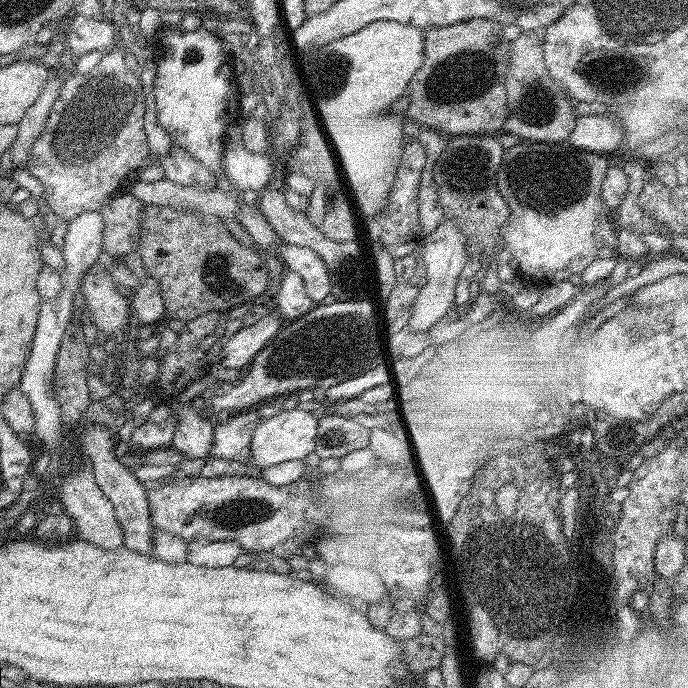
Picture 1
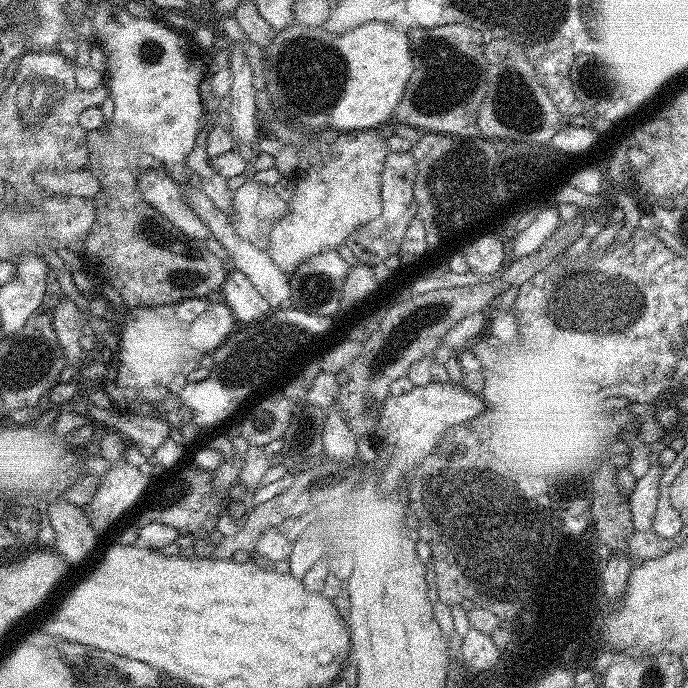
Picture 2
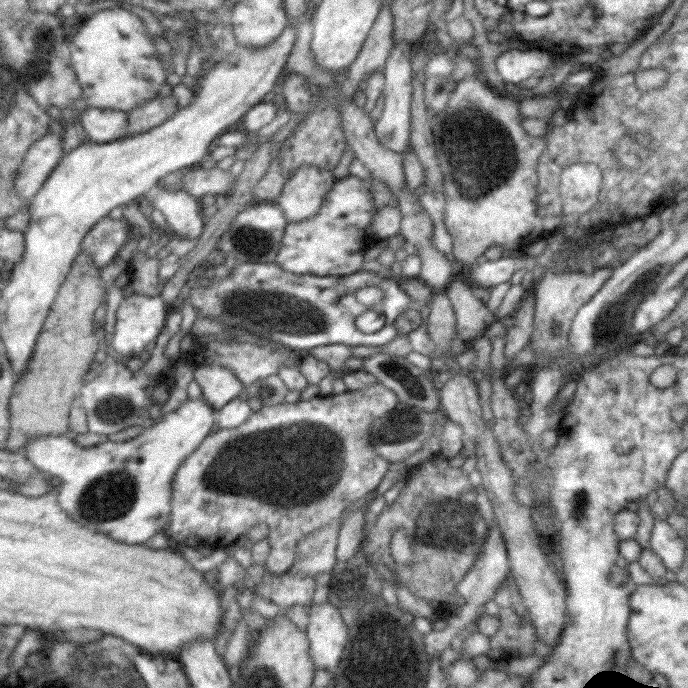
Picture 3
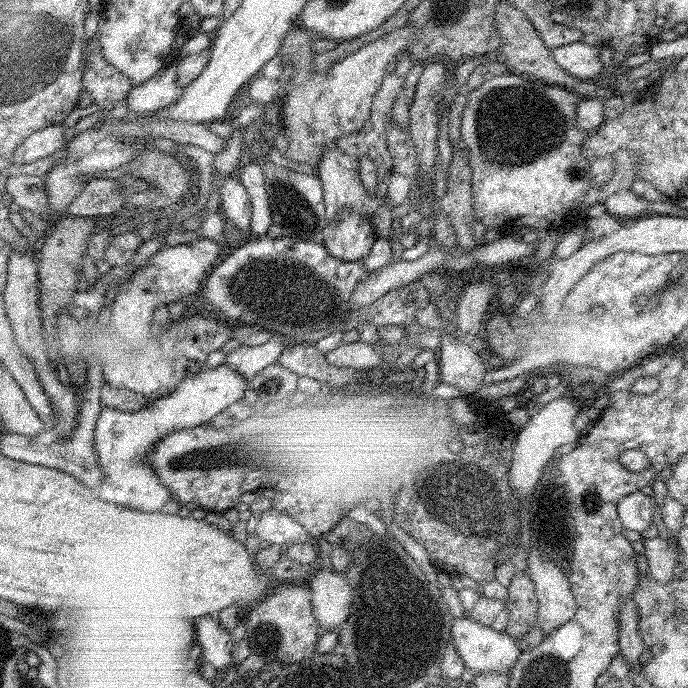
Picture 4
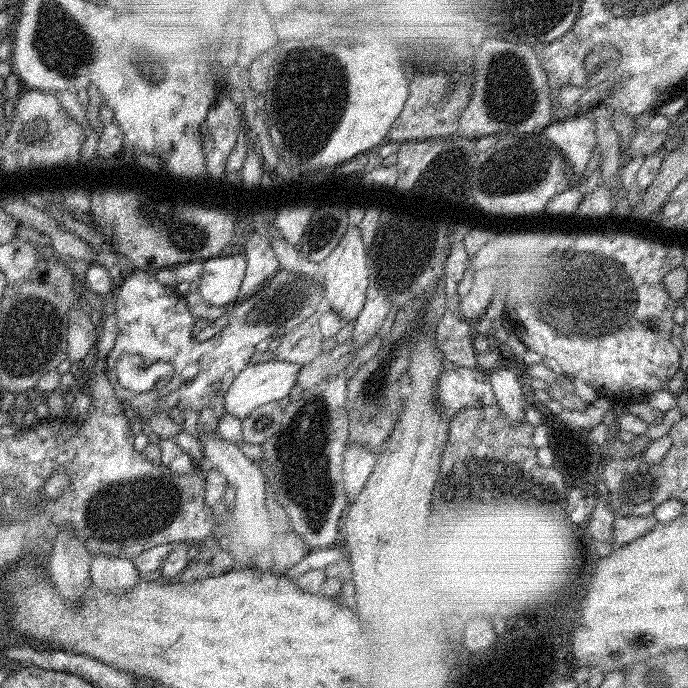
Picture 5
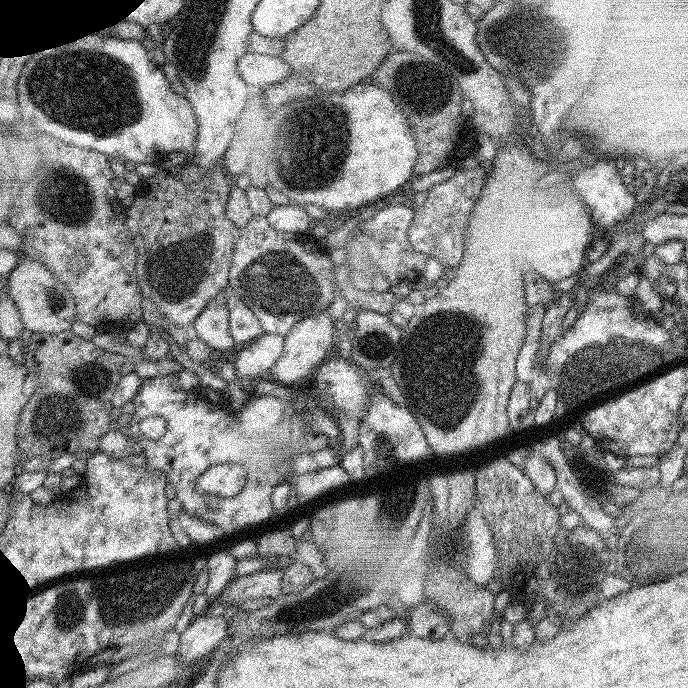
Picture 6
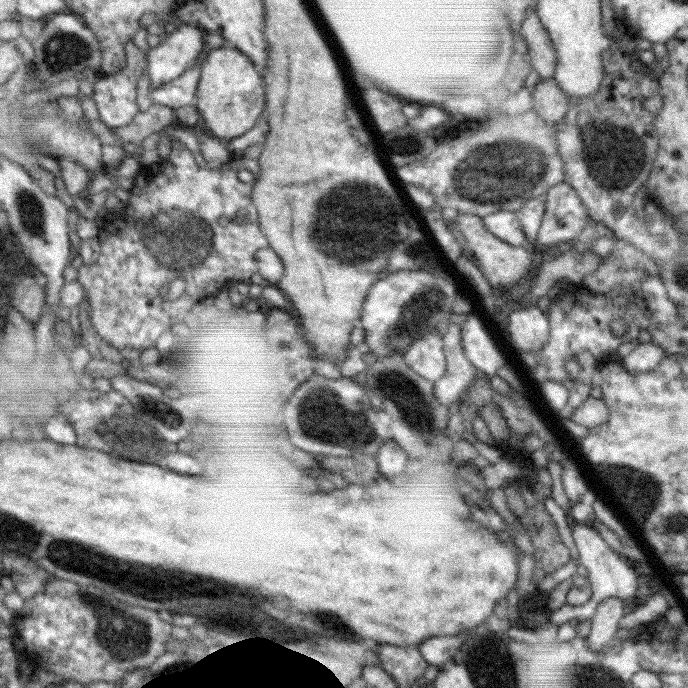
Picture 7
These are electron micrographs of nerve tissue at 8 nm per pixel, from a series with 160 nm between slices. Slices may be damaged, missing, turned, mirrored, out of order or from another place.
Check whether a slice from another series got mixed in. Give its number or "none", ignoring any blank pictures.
none

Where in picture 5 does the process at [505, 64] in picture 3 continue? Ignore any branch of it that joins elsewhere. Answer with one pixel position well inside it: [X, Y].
[576, 137]

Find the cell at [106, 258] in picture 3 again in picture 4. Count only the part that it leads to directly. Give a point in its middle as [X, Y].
[100, 198]

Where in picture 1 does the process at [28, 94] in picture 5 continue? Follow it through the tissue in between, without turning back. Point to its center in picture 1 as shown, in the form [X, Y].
[93, 141]

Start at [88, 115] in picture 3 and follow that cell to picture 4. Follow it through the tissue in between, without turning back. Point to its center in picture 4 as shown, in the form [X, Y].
[159, 91]

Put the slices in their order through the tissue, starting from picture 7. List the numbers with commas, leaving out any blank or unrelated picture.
7, 6, 5, 2, 1, 4, 3

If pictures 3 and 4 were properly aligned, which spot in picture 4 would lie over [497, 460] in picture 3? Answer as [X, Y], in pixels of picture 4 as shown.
[509, 443]

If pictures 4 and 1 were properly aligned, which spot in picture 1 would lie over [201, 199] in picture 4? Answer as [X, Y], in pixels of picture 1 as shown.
[262, 284]

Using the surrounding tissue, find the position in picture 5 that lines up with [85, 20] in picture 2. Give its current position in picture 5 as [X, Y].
[97, 50]

